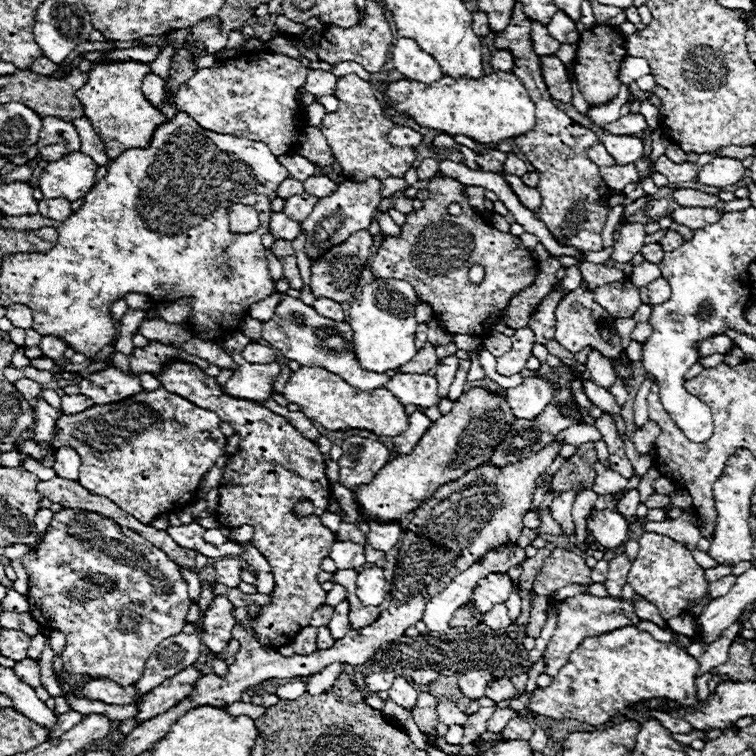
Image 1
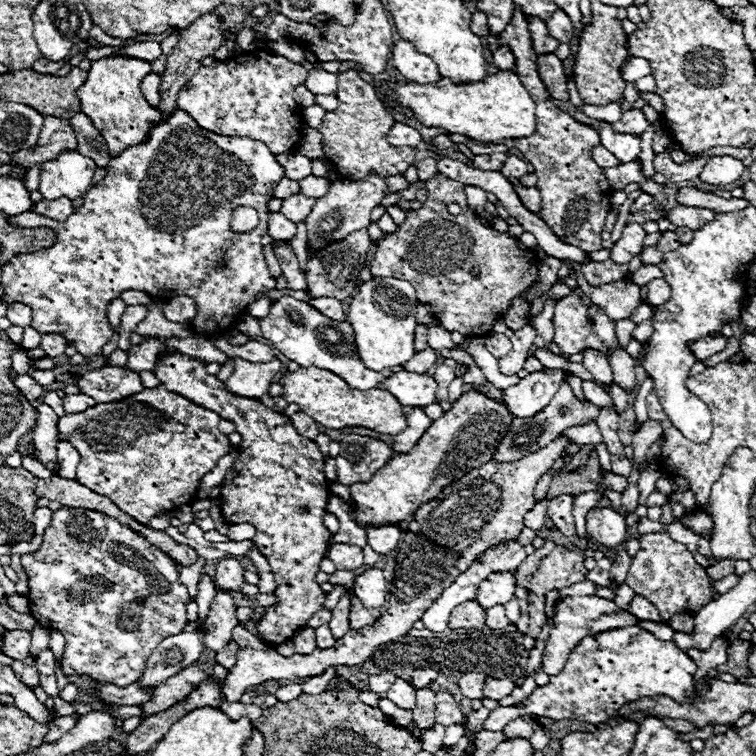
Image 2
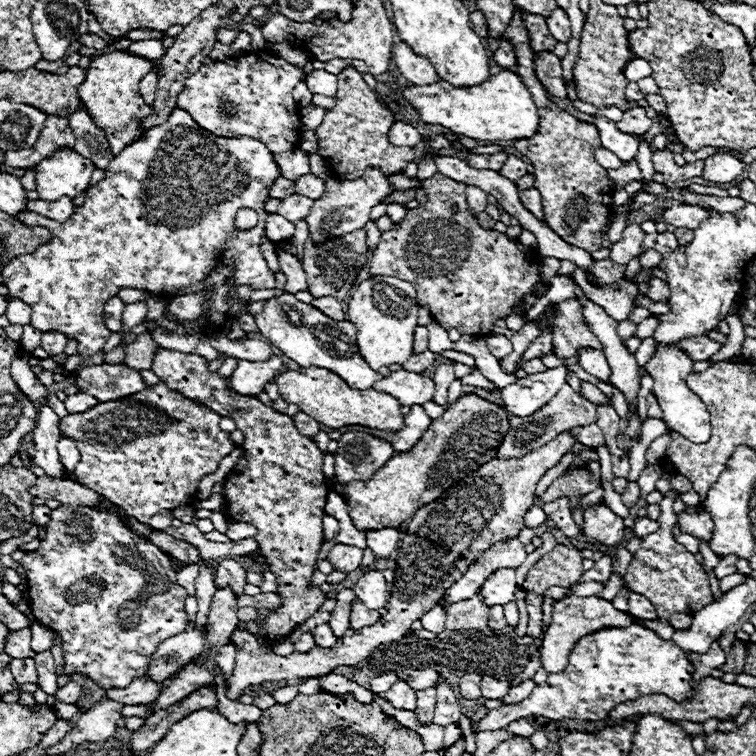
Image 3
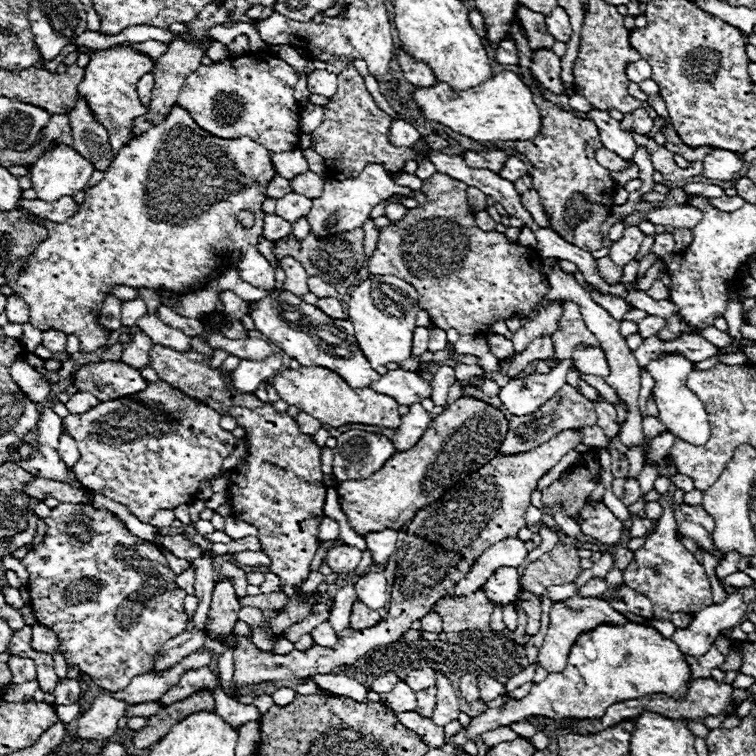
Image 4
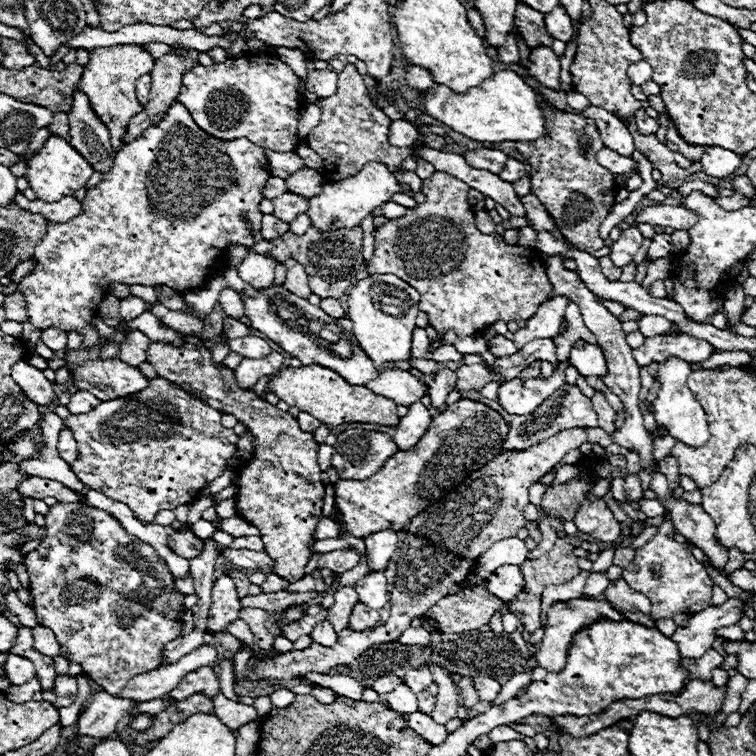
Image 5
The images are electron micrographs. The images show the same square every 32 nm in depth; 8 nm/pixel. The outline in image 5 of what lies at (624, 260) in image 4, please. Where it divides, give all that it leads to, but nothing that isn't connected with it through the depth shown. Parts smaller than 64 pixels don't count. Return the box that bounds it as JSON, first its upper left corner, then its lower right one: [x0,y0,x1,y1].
[610,226,644,266]

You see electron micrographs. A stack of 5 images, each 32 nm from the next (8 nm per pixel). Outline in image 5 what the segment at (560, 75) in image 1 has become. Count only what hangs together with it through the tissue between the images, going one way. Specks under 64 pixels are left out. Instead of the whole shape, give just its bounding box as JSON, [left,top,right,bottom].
[528,46,560,90]

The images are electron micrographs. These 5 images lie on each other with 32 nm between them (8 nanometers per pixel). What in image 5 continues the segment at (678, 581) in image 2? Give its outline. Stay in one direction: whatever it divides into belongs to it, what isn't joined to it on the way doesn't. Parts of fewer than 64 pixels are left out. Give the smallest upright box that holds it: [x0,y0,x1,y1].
[622,510,712,620]

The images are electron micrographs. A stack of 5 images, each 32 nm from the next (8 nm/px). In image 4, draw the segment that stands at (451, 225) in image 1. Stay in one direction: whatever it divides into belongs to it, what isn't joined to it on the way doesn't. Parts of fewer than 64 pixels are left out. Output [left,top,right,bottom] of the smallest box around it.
[368,172,548,336]

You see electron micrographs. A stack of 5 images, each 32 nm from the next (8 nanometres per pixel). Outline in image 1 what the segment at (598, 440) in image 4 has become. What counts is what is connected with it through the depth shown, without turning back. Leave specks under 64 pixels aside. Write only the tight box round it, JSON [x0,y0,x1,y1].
[554,424,601,446]

